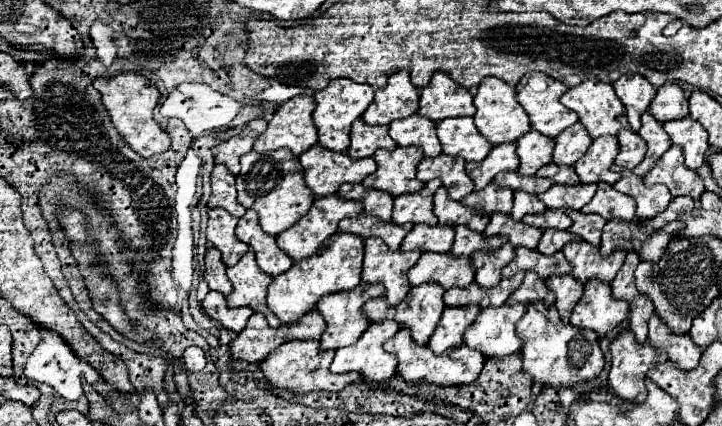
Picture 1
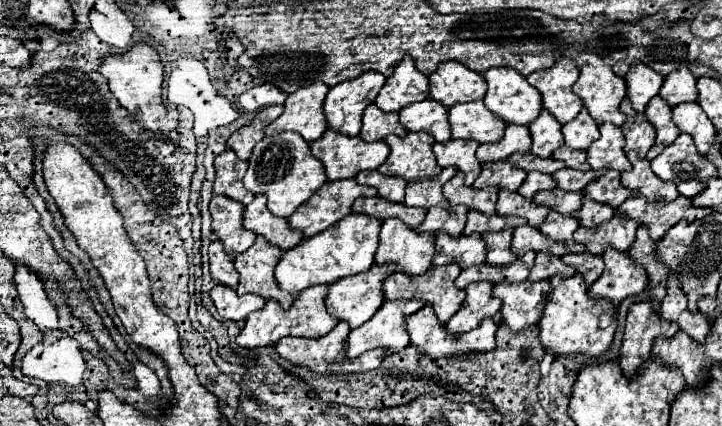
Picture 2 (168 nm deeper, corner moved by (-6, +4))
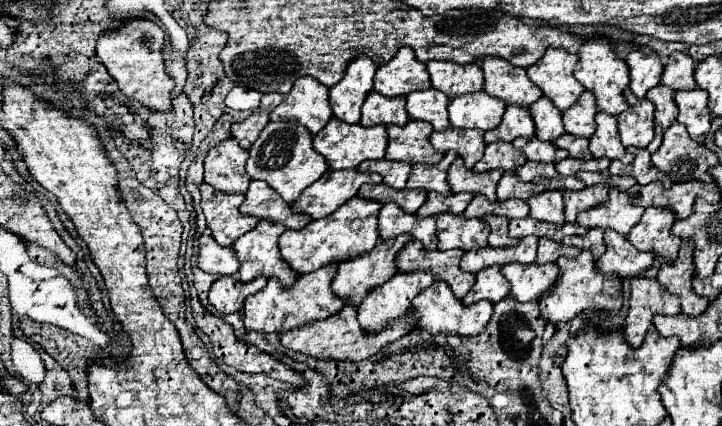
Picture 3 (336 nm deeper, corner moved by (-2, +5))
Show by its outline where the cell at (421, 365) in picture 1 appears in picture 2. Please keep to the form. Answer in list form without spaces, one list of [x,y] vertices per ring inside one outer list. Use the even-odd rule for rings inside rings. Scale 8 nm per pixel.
[[[424,305],[424,309],[416,311],[414,315],[410,315],[406,319],[406,331],[410,335],[410,343],[426,357],[430,359],[442,359],[442,357],[468,357],[468,355],[476,355],[476,353],[490,353],[494,349],[494,337],[496,337],[496,329],[498,325],[492,319],[484,319],[472,333],[462,333],[460,337],[448,337],[448,333],[444,333],[444,325],[436,325],[436,315],[432,313],[432,309],[428,309]]]

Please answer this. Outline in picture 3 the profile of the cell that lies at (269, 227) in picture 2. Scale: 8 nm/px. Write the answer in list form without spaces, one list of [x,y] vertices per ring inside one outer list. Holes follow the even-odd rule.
[[[264,180],[250,182],[250,188],[240,206],[240,212],[256,216],[258,220],[282,222],[286,228],[292,228],[292,230],[300,230],[312,220],[308,214],[294,214],[290,210],[290,204],[284,202],[276,192],[272,192],[272,188],[268,188]]]

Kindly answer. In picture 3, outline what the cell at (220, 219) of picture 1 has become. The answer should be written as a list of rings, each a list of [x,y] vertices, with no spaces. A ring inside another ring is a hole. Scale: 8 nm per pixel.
[[[200,184],[202,192],[202,210],[212,230],[212,236],[220,246],[232,246],[236,238],[256,228],[258,218],[242,214],[238,208],[244,200],[244,194],[226,194],[214,190],[208,184]]]

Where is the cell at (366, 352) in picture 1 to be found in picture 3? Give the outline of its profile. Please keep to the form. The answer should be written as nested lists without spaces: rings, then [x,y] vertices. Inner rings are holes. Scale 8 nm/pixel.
[[[396,272],[388,282],[372,288],[358,306],[358,320],[364,330],[376,334],[390,320],[410,308],[410,300],[428,288],[436,276],[432,272]]]

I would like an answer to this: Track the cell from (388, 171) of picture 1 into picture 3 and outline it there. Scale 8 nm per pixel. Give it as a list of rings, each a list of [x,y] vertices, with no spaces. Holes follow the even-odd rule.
[[[410,120],[406,126],[388,124],[388,148],[386,148],[386,160],[400,160],[400,162],[430,162],[438,164],[442,160],[442,152],[434,150],[430,144],[432,124],[424,120]]]

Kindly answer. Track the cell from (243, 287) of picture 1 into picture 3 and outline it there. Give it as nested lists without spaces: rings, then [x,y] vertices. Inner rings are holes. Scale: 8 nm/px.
[[[260,220],[254,230],[240,236],[234,242],[234,250],[240,260],[240,280],[250,282],[256,276],[264,274],[266,278],[276,276],[280,284],[292,286],[296,272],[282,260],[278,250],[278,238],[284,232],[284,224]]]

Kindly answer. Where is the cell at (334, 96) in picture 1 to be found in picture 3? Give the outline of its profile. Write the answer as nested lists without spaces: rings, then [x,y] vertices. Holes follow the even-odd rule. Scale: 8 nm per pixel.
[[[368,56],[354,58],[344,78],[330,88],[330,106],[336,118],[356,124],[360,122],[360,106],[374,86],[376,64]]]

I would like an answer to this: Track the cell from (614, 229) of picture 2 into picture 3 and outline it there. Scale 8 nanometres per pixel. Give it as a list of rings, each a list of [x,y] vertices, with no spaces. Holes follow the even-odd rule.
[[[610,188],[608,192],[608,200],[600,206],[594,206],[590,210],[580,212],[578,216],[578,224],[586,226],[586,228],[612,228],[620,234],[628,234],[630,228],[640,222],[644,214],[642,206],[634,206],[630,202],[628,192],[618,190],[618,188]]]

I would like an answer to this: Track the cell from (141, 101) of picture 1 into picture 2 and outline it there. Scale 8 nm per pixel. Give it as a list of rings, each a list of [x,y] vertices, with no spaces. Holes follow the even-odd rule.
[[[138,43],[122,55],[108,55],[102,61],[98,73],[108,79],[112,95],[118,99],[118,103],[132,115],[132,119],[140,127],[144,127],[146,131],[152,131],[152,133],[170,133],[172,129],[176,129],[176,123],[168,121],[166,109],[162,105],[164,69],[158,59],[158,53],[150,45]]]

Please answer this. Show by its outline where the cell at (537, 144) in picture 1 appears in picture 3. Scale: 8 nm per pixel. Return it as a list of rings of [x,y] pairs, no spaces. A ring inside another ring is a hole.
[[[542,96],[540,100],[532,102],[530,112],[532,112],[532,118],[536,122],[536,136],[540,140],[554,142],[564,132],[562,112],[552,104],[550,98]]]

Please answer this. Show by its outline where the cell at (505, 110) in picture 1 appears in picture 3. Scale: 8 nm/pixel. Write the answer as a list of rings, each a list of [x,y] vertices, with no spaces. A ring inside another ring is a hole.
[[[482,58],[484,70],[484,90],[490,96],[504,100],[506,104],[530,106],[542,96],[542,90],[530,82],[524,68],[508,64],[504,58]]]

